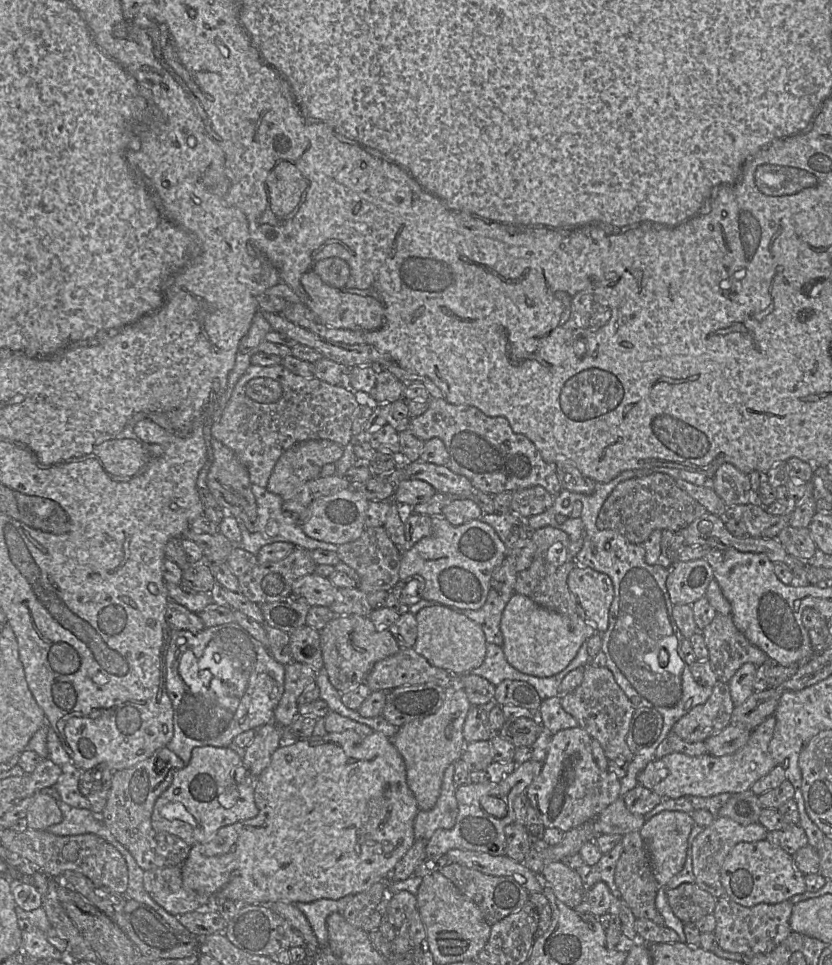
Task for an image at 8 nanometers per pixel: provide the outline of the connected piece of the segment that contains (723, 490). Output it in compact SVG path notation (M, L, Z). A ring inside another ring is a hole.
M731 463L721 464L711 478L711 486L727 507L753 500L749 476Z

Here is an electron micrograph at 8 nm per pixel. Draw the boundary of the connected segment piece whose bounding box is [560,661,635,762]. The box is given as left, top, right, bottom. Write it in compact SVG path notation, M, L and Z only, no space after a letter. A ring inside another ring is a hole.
M590 661L582 668L583 681L574 690L561 697L562 708L576 719L578 727L600 743L607 759L624 758L630 762L635 755L627 744L627 735L634 713L633 704L607 667L596 667Z

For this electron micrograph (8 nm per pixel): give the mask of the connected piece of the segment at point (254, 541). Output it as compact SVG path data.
M255 484L251 485L251 490L254 494L257 504L257 519L255 521L257 524L257 530L255 532L250 532L242 520L237 520L241 530L241 540L238 544L239 547L254 555L257 555L263 546L275 542L292 543L295 547L304 548L310 551L316 549L334 552L338 551L339 545L326 543L307 536L303 531L302 526L295 524L292 520L286 517L282 510L284 500L281 498L281 496L268 491L265 487L262 488Z

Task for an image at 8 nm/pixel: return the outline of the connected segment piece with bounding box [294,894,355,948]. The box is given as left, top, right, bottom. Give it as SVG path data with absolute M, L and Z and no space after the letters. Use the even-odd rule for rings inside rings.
M350 894L337 900L322 898L313 902L294 903L309 921L320 948L327 946L328 942L327 917L333 912L342 913L354 895Z

